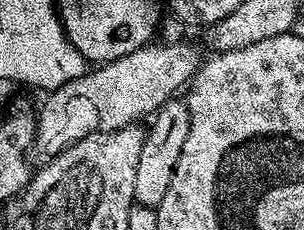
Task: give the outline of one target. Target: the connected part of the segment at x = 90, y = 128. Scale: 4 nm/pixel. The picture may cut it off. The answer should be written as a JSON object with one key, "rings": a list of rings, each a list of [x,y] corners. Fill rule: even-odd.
{"rings":[[[146,43],[141,49],[133,49],[133,53],[125,53],[125,57],[117,57],[117,61],[98,64],[94,69],[88,69],[81,77],[61,85],[57,90],[46,96],[47,100],[37,111],[35,125],[34,154],[43,155],[44,160],[59,155],[66,147],[71,147],[86,135],[116,131],[122,127],[138,124],[139,119],[146,120],[154,116],[159,108],[180,94],[179,87],[186,88],[195,77],[195,72],[201,66],[201,54],[191,43]]]}

